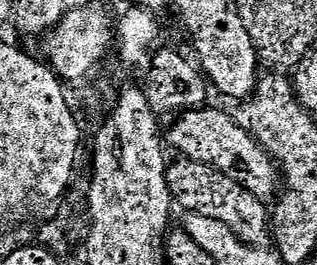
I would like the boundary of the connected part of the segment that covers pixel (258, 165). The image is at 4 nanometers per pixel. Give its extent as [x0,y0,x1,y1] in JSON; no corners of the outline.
[166,109,281,200]

